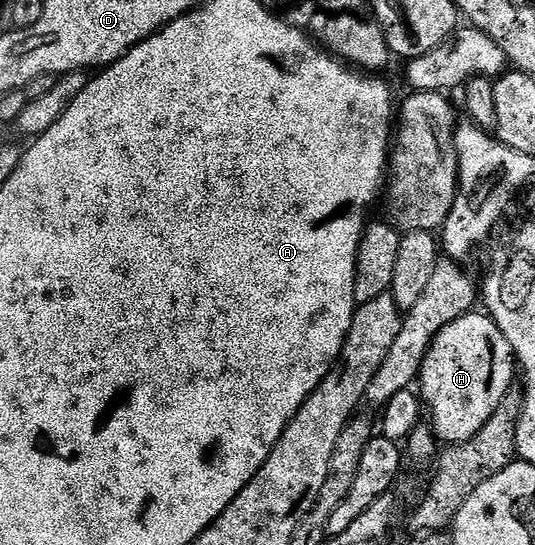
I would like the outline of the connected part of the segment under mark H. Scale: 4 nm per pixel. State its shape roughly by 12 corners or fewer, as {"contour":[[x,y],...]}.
{"contour":[[472,311],[431,340],[417,378],[431,432],[473,439],[517,362]]}

